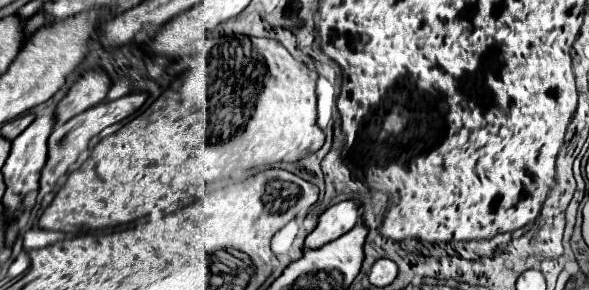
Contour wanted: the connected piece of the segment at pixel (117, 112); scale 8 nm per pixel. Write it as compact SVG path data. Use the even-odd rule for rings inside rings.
M130 93L130 95L124 95L116 101L100 103L96 107L72 117L64 125L56 125L50 139L48 139L48 161L46 161L46 165L42 169L42 177L40 177L40 197L44 197L48 191L52 191L52 187L56 183L54 179L62 177L68 171L68 167L76 161L76 157L88 147L92 137L96 137L102 129L106 129L114 123L120 123L120 121L128 119L130 115L134 115L146 103L146 99L148 99L148 93Z

